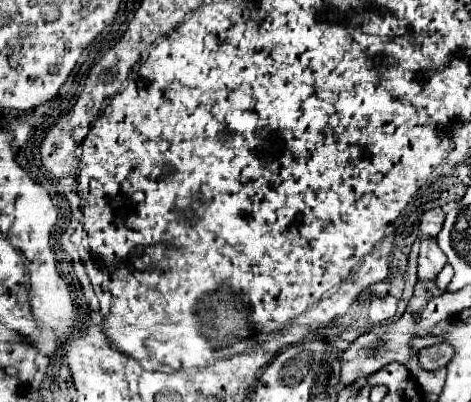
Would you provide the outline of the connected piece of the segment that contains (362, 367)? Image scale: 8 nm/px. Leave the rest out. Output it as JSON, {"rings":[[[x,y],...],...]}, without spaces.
{"rings":[[[405,312],[399,320],[387,322],[387,324],[379,324],[371,332],[359,336],[341,356],[341,386],[353,384],[357,380],[357,376],[373,374],[377,370],[381,370],[383,366],[387,366],[389,362],[401,362],[407,368],[411,368],[411,372],[413,372],[419,366],[417,364],[417,356],[413,356],[413,352],[409,348],[409,342],[415,336],[415,324],[417,322],[413,320],[413,314]]]}

